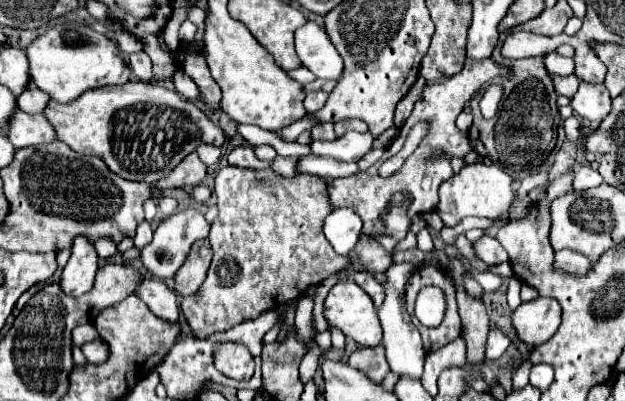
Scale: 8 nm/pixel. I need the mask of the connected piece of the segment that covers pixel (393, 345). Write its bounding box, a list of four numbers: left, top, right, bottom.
[378,262,426,378]

